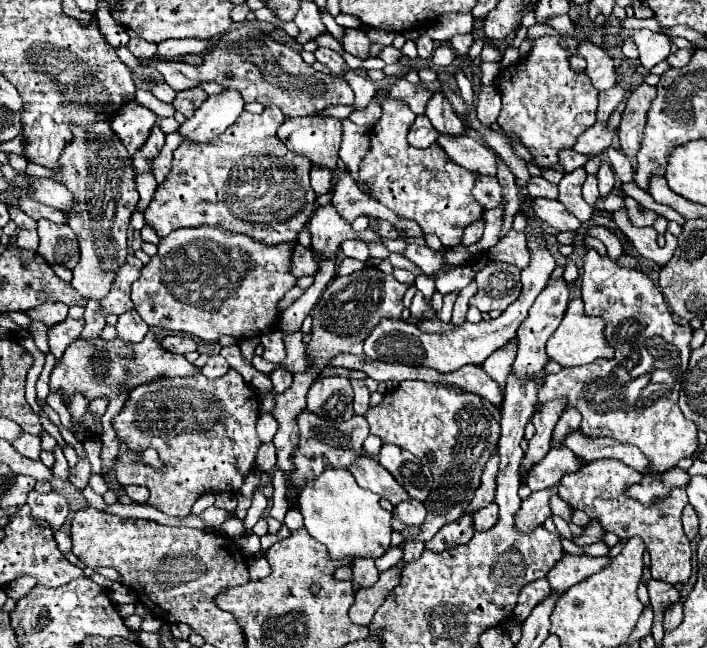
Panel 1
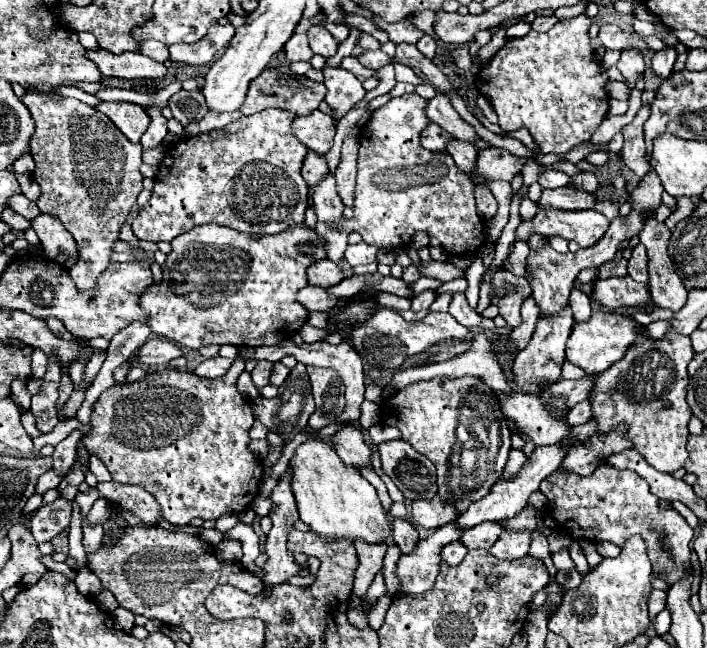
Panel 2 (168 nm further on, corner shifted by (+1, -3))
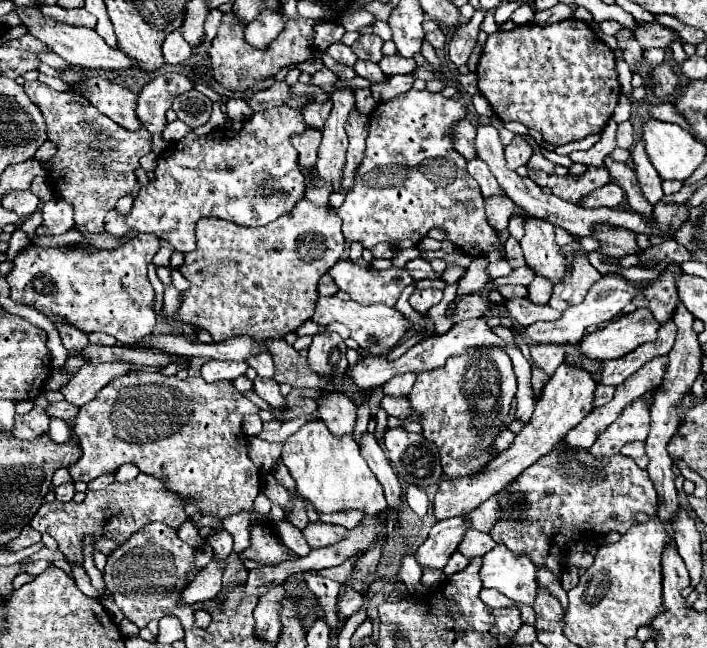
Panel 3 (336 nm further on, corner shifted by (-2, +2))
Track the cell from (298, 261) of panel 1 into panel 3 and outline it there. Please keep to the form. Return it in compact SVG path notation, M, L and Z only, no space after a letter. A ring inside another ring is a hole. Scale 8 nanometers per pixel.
M339 260L329 270L329 274L333 276L335 284L343 292L347 292L351 296L351 300L355 300L359 304L377 304L377 302L383 302L387 306L395 306L395 302L401 296L401 292L413 282L411 274L405 268L391 266L389 270L373 270L371 266L359 266L357 262L351 262L351 260Z

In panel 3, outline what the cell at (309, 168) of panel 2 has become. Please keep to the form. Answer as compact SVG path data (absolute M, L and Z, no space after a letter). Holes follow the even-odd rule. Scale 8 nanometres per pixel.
M307 128L303 134L293 136L291 144L293 144L293 148L299 152L299 164L301 164L301 168L315 166L317 148L319 148L319 144L321 144L321 130Z

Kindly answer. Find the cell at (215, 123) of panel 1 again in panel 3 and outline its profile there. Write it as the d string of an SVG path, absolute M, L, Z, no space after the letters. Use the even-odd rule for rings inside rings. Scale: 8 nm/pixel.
M261 10L257 20L249 22L245 28L245 40L251 46L265 48L269 42L273 42L283 30L281 10Z

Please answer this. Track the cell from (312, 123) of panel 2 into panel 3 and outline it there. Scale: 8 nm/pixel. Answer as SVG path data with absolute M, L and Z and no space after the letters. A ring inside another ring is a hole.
M327 100L327 102L311 102L305 108L301 108L301 114L303 114L307 126L321 130L323 124L325 124L325 120L329 118L331 108L333 108L331 100Z

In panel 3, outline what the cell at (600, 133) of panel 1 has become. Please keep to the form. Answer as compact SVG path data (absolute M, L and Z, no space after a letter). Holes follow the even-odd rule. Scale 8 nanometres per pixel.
M651 48L643 52L643 57L650 66L657 66L665 59L665 50L661 48Z

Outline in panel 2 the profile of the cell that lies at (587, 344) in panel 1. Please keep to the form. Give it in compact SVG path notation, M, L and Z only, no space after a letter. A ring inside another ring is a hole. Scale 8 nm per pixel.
M594 309L588 321L576 323L572 327L572 335L566 343L566 361L582 367L586 373L600 373L608 369L614 361L618 361L626 349L634 343L634 329L638 323L632 317L624 317L622 313L606 313L602 309Z

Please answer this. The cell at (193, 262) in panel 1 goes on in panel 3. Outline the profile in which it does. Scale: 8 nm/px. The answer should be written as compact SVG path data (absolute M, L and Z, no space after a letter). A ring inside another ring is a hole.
M307 198L299 200L293 210L275 222L259 228L239 226L219 218L201 218L197 222L197 250L185 254L181 274L191 282L191 290L183 292L177 318L165 318L173 328L191 324L205 328L215 342L233 336L249 336L255 340L283 338L295 332L313 316L317 302L319 278L345 256L345 238L341 234L341 218L333 206L315 206Z

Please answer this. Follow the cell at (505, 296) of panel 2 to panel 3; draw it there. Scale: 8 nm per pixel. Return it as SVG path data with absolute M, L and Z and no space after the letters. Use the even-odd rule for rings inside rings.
M515 298L515 300L509 300L507 302L507 312L513 320L517 320L523 328L539 322L539 320L545 320L545 322L551 322L551 320L559 320L561 318L561 312L553 310L551 306L537 306L533 304L529 298Z

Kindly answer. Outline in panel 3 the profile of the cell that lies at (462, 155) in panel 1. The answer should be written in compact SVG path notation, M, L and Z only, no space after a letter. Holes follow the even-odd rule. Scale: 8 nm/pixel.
M515 136L515 138L511 140L511 144L505 148L507 166L509 166L511 170L517 170L519 166L527 166L531 154L533 154L533 148L527 144L527 140L521 138L521 136Z

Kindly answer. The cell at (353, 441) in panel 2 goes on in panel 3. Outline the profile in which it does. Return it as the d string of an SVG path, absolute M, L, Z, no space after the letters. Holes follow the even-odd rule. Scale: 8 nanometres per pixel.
M323 390L323 394L319 396L319 406L317 406L317 416L323 418L323 422L327 424L327 428L335 434L335 436L345 436L345 434L353 434L355 428L355 404L351 402L351 398L347 398L341 392L331 392L331 390Z

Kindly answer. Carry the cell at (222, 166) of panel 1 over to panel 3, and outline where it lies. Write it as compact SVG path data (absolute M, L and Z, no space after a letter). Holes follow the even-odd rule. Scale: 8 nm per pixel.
M277 106L253 114L249 120L245 120L245 128L239 134L223 128L213 130L207 136L197 136L195 132L191 132L183 140L171 142L157 158L155 180L147 186L141 186L131 212L107 212L107 232L113 236L123 236L131 230L155 234L161 240L169 242L177 252L187 254L189 250L193 250L195 224L203 216L223 218L241 226L265 226L277 220L279 216L291 212L291 208L305 196L305 176L297 164L297 150L291 146L291 136L301 134L303 130L305 122L299 110Z

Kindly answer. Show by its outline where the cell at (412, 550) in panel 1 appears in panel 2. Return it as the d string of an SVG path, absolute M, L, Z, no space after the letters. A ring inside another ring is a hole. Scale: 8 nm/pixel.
M396 519L392 525L392 537L402 553L412 553L416 549L416 543L420 541L418 531L404 519Z

